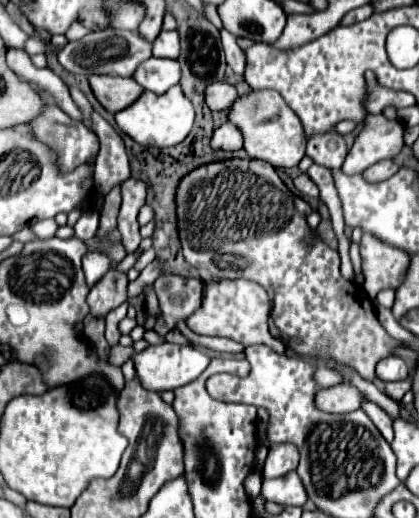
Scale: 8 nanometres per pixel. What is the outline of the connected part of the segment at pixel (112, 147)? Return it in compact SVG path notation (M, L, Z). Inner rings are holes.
M93 112L91 120L101 144L95 162L95 190L107 194L115 184L129 178L129 160L121 136L97 112Z

